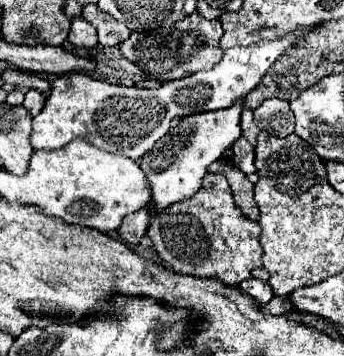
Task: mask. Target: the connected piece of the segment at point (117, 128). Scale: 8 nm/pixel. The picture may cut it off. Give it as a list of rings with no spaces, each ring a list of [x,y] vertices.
[[[297,27],[279,39],[263,39],[247,47],[231,47],[213,69],[165,81],[165,85],[155,89],[121,87],[97,81],[83,73],[65,73],[51,83],[51,93],[43,111],[33,117],[31,143],[35,149],[61,149],[69,141],[81,137],[107,153],[119,153],[137,161],[171,129],[171,121],[195,113],[225,109],[237,97],[245,97],[259,85],[267,69],[285,51],[299,45],[311,29],[313,27]]]

